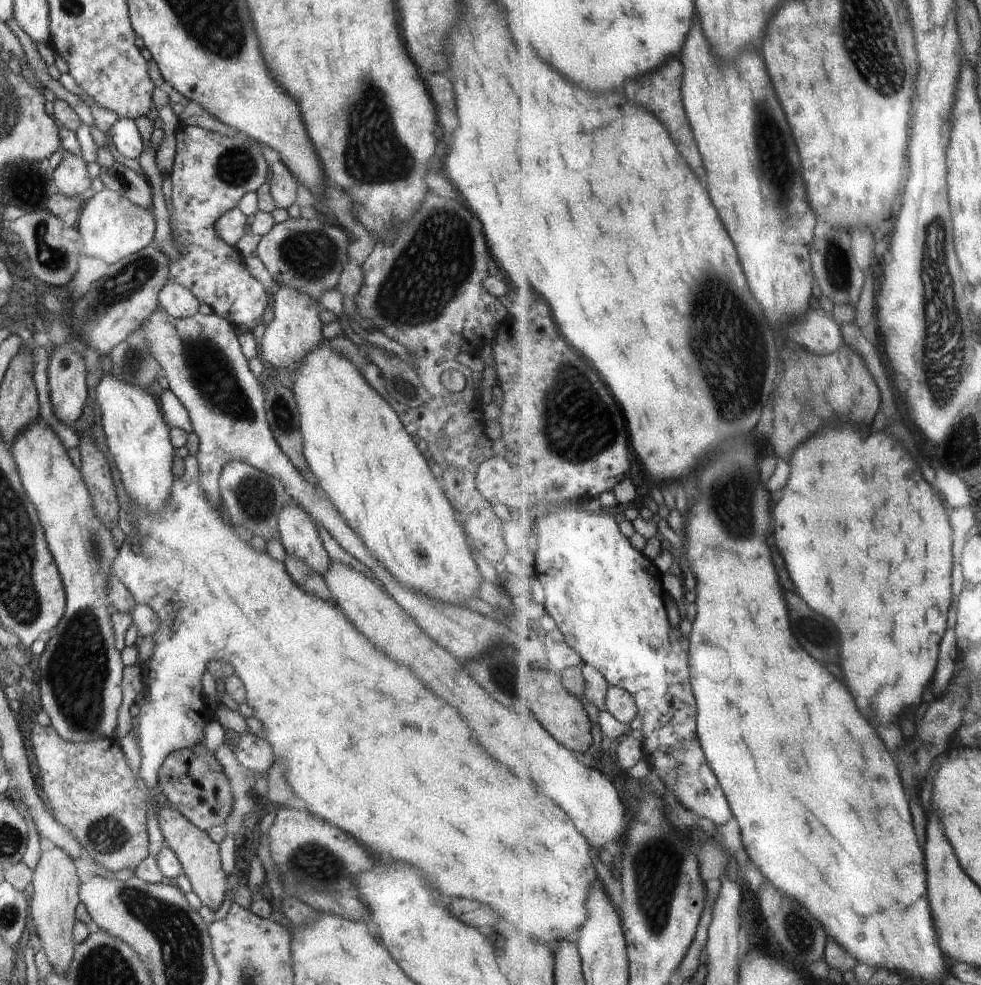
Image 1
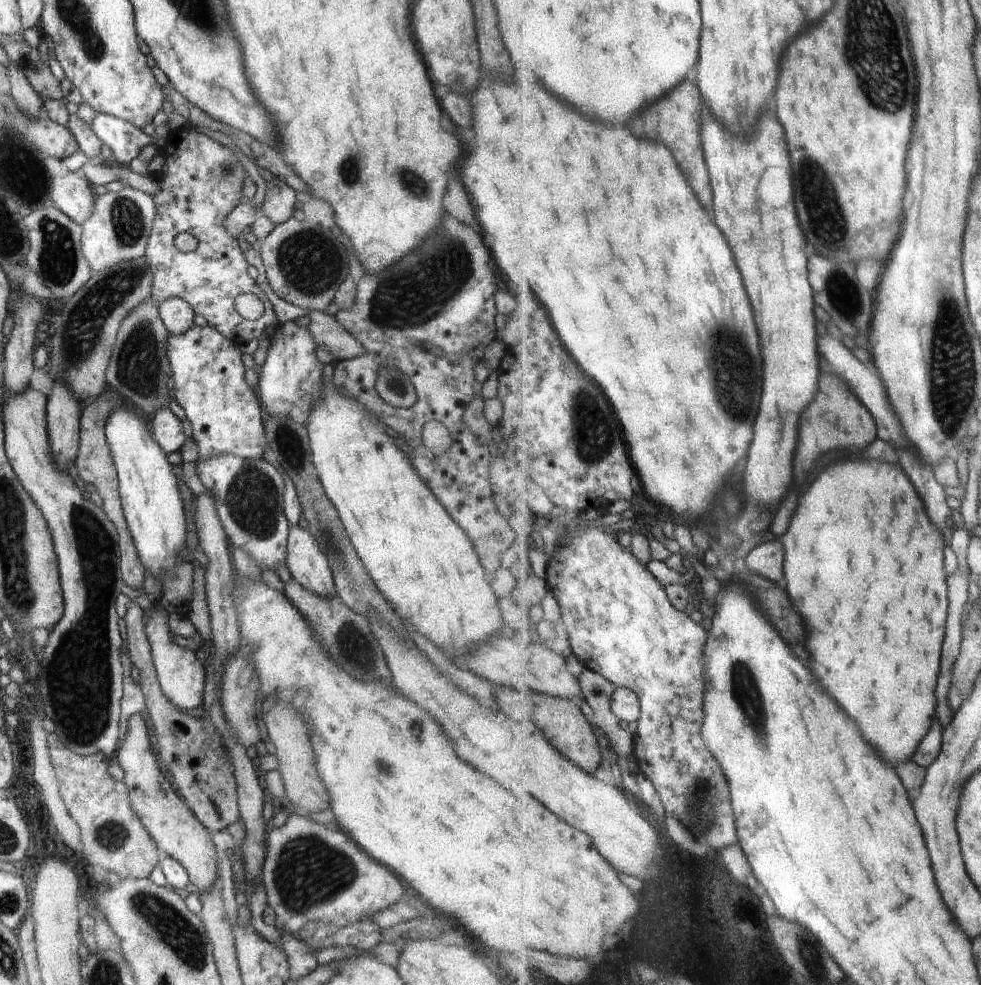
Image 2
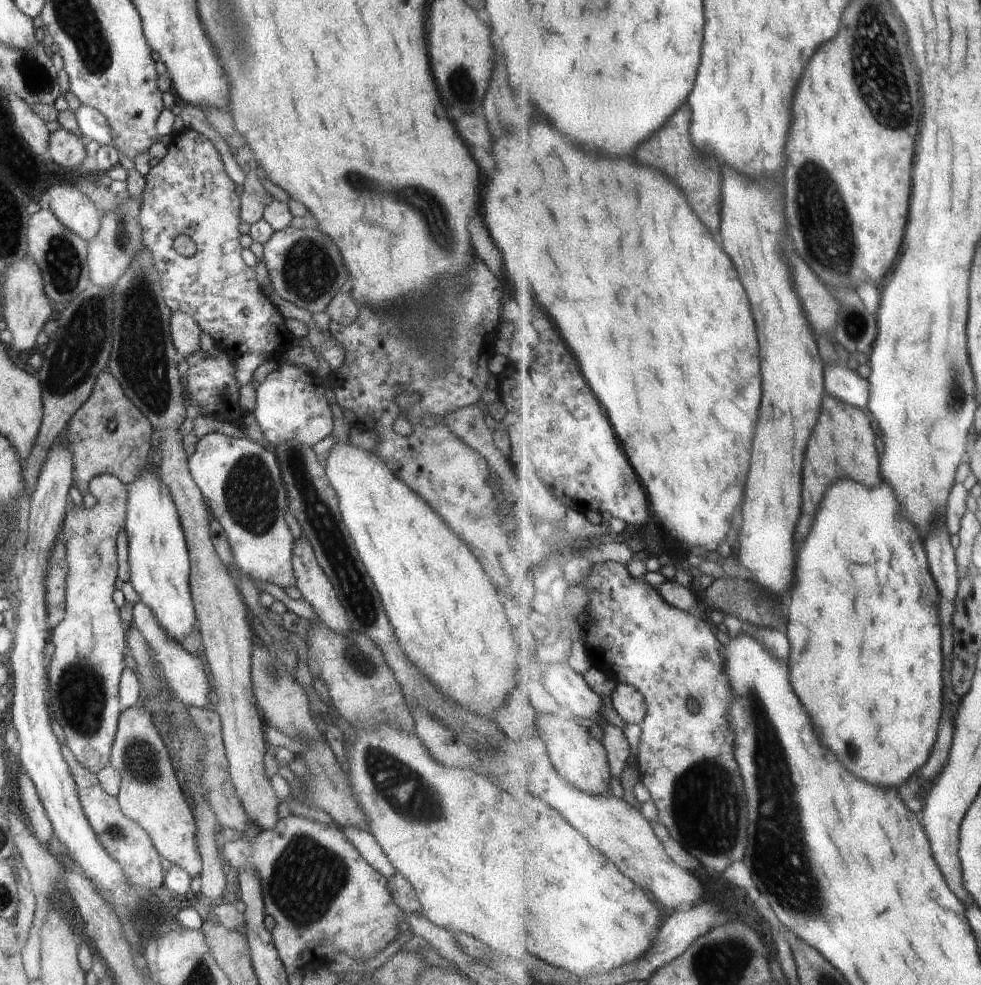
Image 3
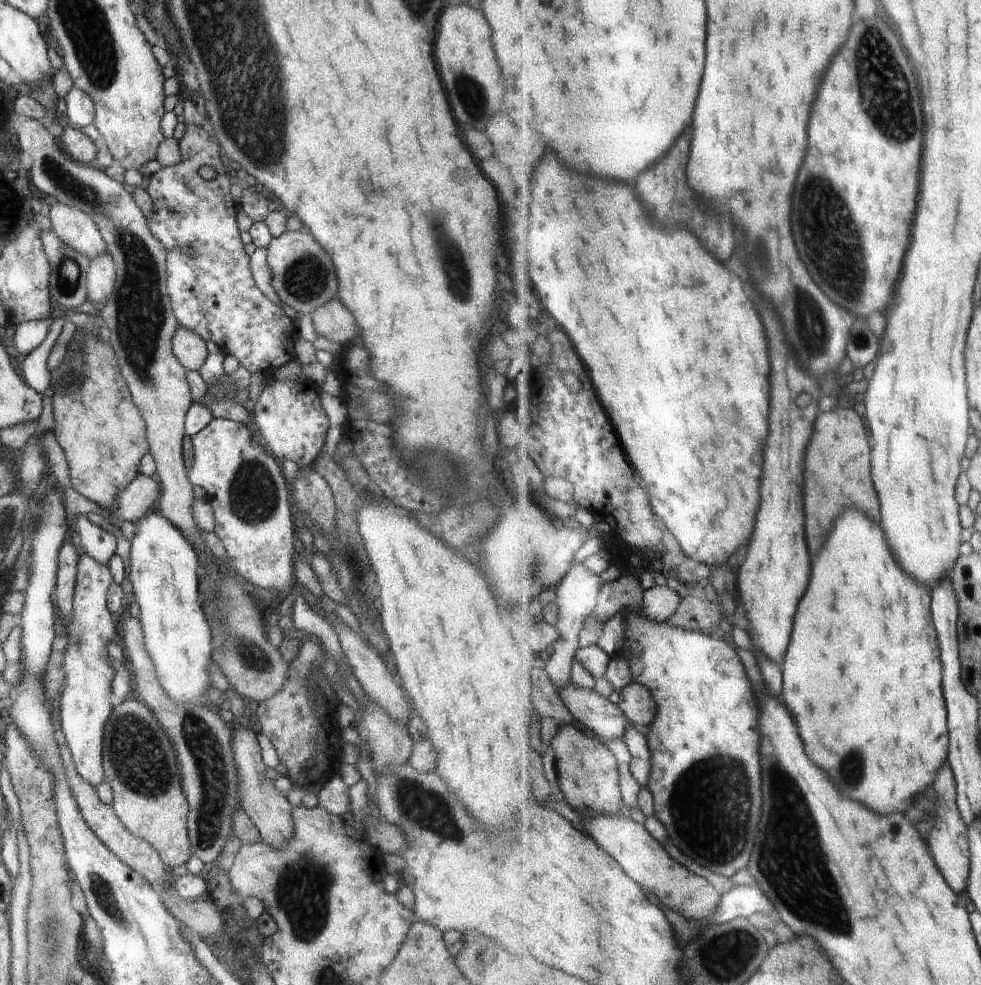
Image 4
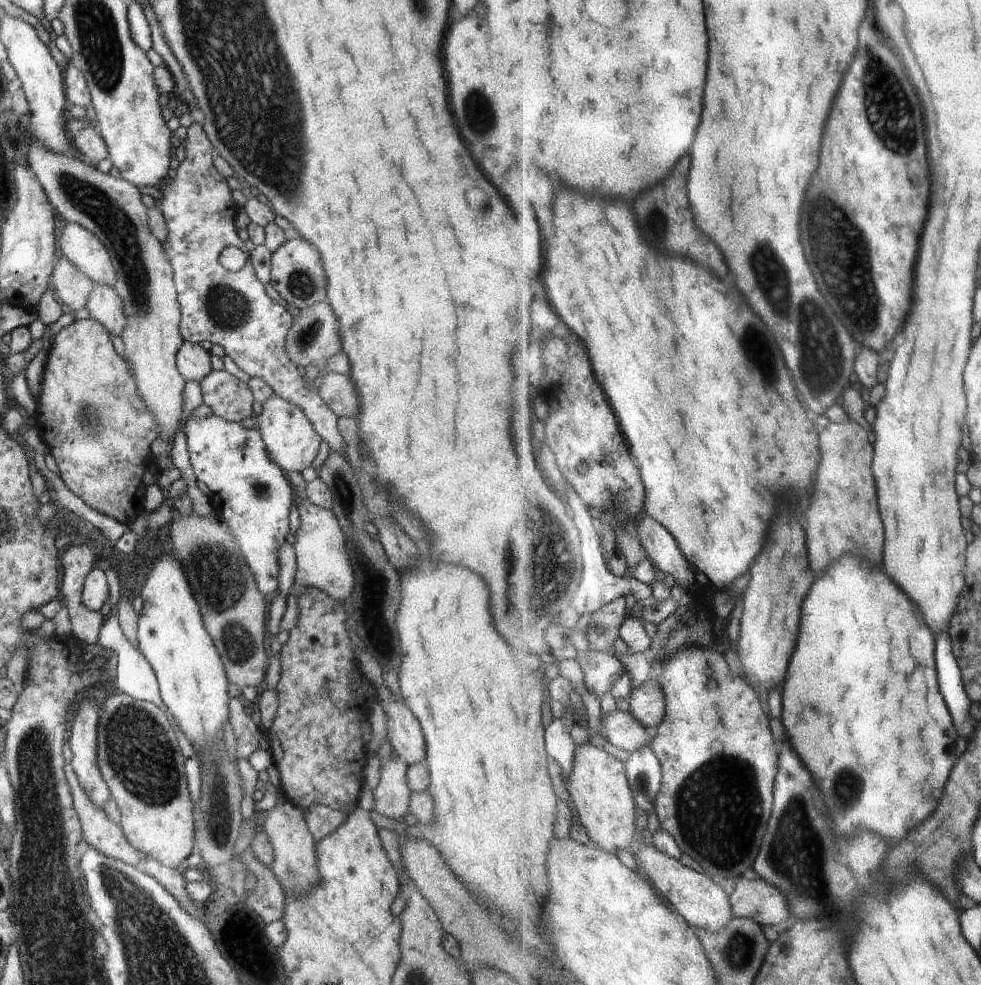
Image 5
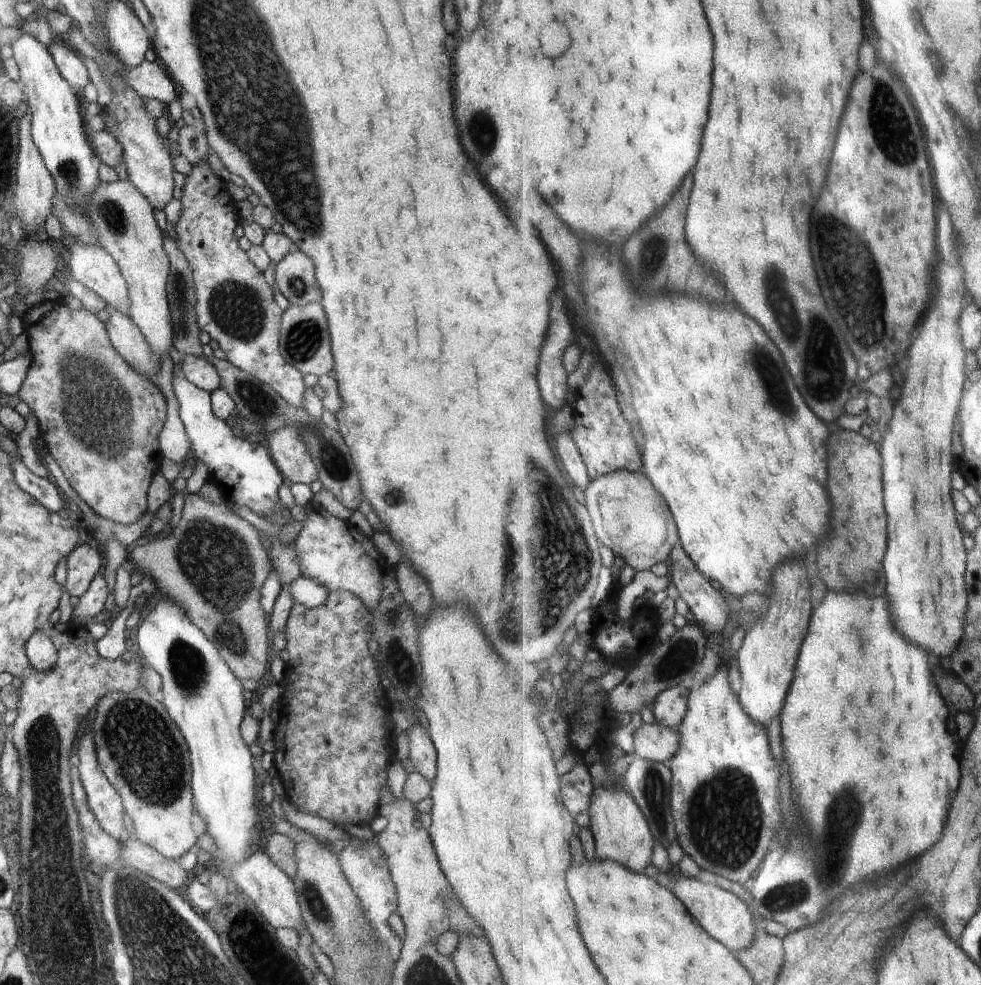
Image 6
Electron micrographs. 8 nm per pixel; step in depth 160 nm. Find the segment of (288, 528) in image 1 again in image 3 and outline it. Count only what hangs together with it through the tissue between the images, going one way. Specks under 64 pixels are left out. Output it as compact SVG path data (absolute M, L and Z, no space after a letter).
M306 538L295 540L295 547L293 548L292 566L295 572L296 582L295 587L302 593L303 599L312 606L312 610L316 612L319 622L339 635L348 635L351 632L351 624L346 616L346 611L342 608L338 597L328 577L320 568L314 549Z

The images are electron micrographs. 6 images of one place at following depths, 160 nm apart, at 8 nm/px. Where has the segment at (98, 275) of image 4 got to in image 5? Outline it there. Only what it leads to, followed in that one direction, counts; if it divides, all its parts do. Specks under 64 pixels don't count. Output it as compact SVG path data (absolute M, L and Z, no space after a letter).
M95 284L85 307L110 335L122 336L127 320L122 299L114 288Z

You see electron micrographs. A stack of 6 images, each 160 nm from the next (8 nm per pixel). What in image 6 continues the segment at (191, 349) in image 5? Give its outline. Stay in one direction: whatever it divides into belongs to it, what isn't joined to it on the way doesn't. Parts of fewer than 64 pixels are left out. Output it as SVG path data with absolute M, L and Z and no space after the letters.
M181 355L180 370L184 378L197 388L212 393L222 387L216 368L202 356Z

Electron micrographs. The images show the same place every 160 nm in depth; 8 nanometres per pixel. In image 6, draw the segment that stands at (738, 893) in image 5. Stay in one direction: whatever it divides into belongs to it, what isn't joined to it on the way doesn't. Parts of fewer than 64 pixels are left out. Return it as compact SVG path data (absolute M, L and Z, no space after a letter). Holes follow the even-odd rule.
M830 592L824 606L816 608L812 632L804 642L804 656L800 656L800 676L796 676L792 700L788 700L788 708L781 717L796 802L804 814L800 816L802 832L792 836L788 848L774 850L759 875L747 885L752 896L749 905L752 914L797 932L832 912L834 904L850 888L900 870L940 842L954 794L962 786L964 740L952 716L932 680L928 652L908 642L896 628L888 598L876 598L866 592ZM864 822L866 828L874 830L876 838L880 836L880 842L874 842L878 844L874 848L876 860L862 860Z

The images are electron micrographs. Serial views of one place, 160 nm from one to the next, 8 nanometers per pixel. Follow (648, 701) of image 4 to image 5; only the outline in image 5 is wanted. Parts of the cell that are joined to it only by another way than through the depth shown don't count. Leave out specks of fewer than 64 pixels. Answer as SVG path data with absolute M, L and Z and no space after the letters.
M650 680L634 692L630 708L640 720L648 722L648 726L659 728L666 718L666 702L667 696L662 690L662 684L658 680Z

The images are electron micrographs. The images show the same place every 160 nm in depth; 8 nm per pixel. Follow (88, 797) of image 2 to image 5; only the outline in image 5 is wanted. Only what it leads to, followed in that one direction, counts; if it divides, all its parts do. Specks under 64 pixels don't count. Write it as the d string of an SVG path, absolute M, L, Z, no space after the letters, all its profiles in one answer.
M65 764L63 769L68 786L71 790L71 795L73 796L75 811L81 822L84 842L98 850L98 852L101 852L103 855L115 858L117 861L128 863L130 866L136 866L140 860L144 857L148 857L128 842L123 828L112 821L112 819L106 815L104 809L98 808L95 804L92 804L92 801L88 798L84 788L80 786L78 777L71 767L71 764Z

